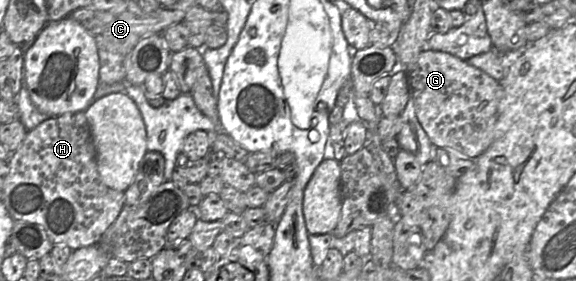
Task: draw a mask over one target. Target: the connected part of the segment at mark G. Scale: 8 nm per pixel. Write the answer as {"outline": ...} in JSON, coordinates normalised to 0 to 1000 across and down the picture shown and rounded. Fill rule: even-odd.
{"outline":[[[747,174],[733,178],[724,210],[703,238],[703,256],[724,423],[755,523],[786,530],[816,566],[845,534],[856,498],[872,349],[865,288],[807,214]]]}

